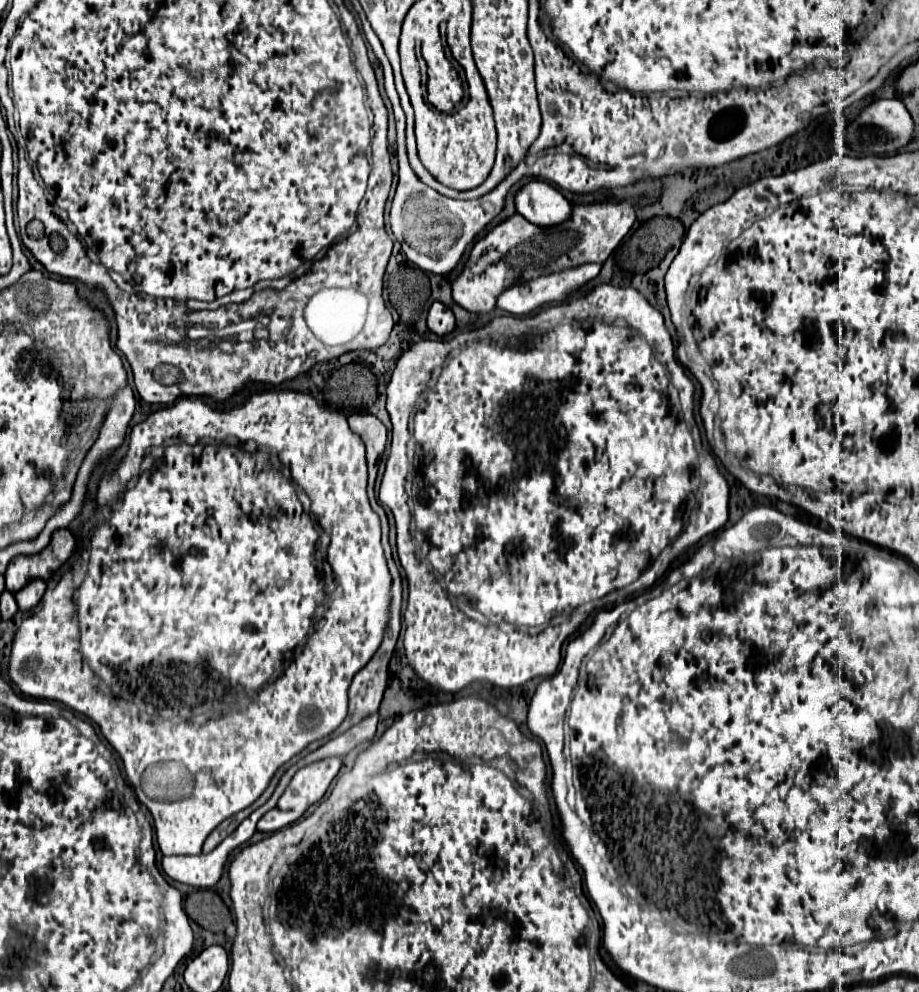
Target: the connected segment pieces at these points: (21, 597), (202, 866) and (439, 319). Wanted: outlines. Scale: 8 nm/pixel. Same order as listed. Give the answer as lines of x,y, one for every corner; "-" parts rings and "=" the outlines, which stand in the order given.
42,578
30,580
24,588
20,588
20,590
14,594
14,598
16,598
16,602
18,602
18,608
20,608
20,610
30,610
30,608
34,608
34,606
40,602
44,590
46,590
46,582
44,582
=
274,794
264,806
260,806
258,810
254,810
254,812
234,830
234,834
230,834
226,840
222,840
210,854
198,854
198,856
164,856
164,858
162,858
162,870
164,870
172,880
176,880
176,882
182,882
182,884
188,884
188,886
196,886
196,888
212,888
212,886
220,880
220,876
222,876
222,868
224,868
224,862
226,862
228,854
230,854
234,848
238,848
240,844
244,844
246,840
252,838
252,834
256,832
256,822
258,822
268,810
272,810
272,808
276,806
276,798
278,798
278,794
=
434,302
428,310
428,328
438,334
444,336
448,332
454,330
454,314
448,306
444,306
442,302

